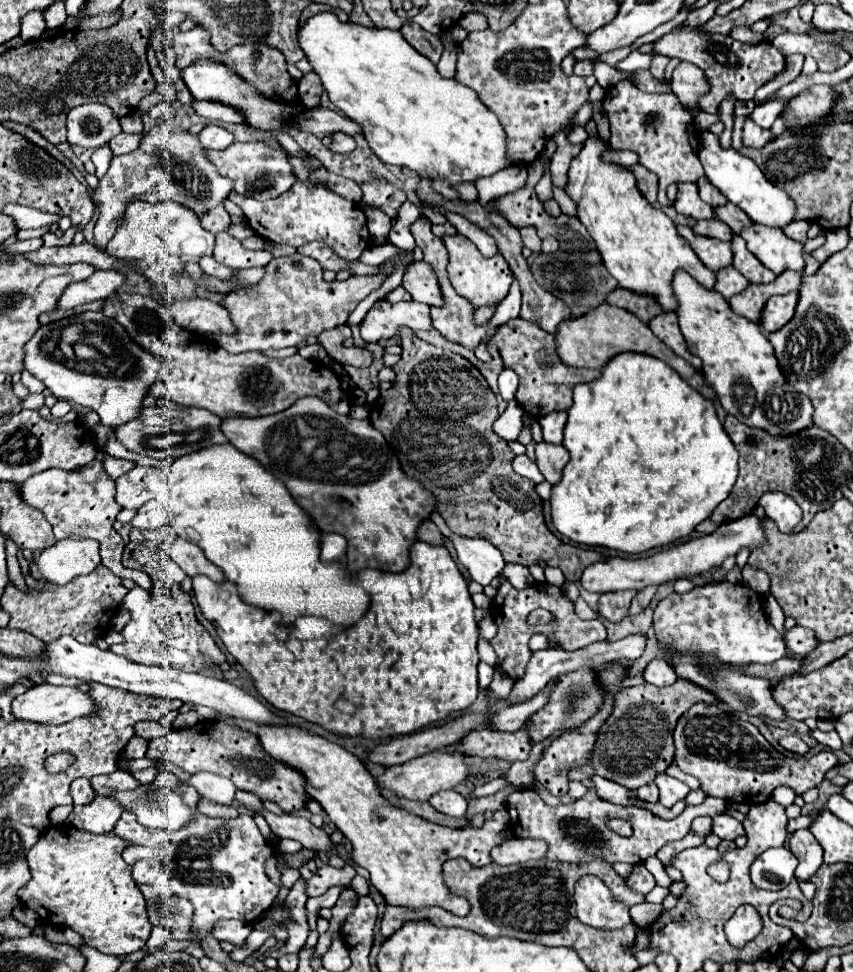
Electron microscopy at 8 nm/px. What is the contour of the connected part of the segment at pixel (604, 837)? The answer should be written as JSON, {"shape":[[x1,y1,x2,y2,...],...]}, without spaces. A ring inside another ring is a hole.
{"shape":[[586,782,588,790,586,796,580,800,566,804,566,806,548,806,534,790,520,790,514,792,508,800,510,804,506,806,510,812,510,828,516,838,542,838,548,842,548,860,558,860,558,862,590,862,596,856,606,858,608,862,630,862,630,864,642,864,646,858,656,856,656,852,666,846,668,842,680,840,690,832,690,824,696,816,716,816,726,808,726,802,722,798,712,798,708,796,704,804,700,806,686,806,684,812,672,820,662,820,656,814,642,810,642,808,622,808,612,802,602,800,596,792,592,782],[606,818,622,818,630,820,634,824,634,836,622,838,612,834,606,826]]}

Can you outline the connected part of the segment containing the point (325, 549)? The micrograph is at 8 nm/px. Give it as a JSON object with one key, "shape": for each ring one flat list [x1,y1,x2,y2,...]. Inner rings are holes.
{"shape":[[322,534,322,554,320,558,324,562,338,560,346,554,346,542,340,534]]}

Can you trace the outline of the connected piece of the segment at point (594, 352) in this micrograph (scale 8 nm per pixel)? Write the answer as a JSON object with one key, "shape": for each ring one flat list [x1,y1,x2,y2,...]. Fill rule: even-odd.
{"shape":[[602,304,582,318,564,320,556,332,556,346,557,354,562,362,568,366,574,366,574,368,598,368,598,370,602,370,610,362,610,358,614,358,614,354,622,354,622,352,638,352,638,354,654,356,658,360,664,360,670,368,674,368,704,398,716,400,716,392,704,384,704,376,700,376,700,372,694,370,686,360,678,358,664,342,660,342,654,336,654,332,650,330,648,324,640,322,628,310,610,306,610,304]]}

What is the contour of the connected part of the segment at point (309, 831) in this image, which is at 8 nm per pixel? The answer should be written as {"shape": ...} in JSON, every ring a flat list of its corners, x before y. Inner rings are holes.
{"shape":[[266,808,256,810,256,812,266,818,268,826,272,828,272,832,278,838,292,838,292,840,298,840,302,846,316,848,316,850,334,848,334,844,330,842,330,836,322,828,316,828,308,818,300,818,300,816,294,816,294,814,278,816,278,814,272,814]]}

